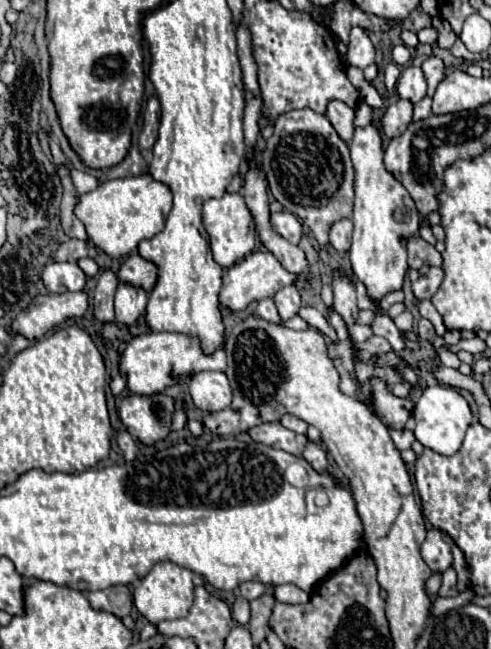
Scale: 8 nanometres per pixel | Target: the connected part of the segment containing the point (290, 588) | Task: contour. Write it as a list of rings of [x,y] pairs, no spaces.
[[[279,585],[273,589],[273,595],[281,603],[305,603],[305,601],[309,601],[309,593],[297,589],[295,585]]]

